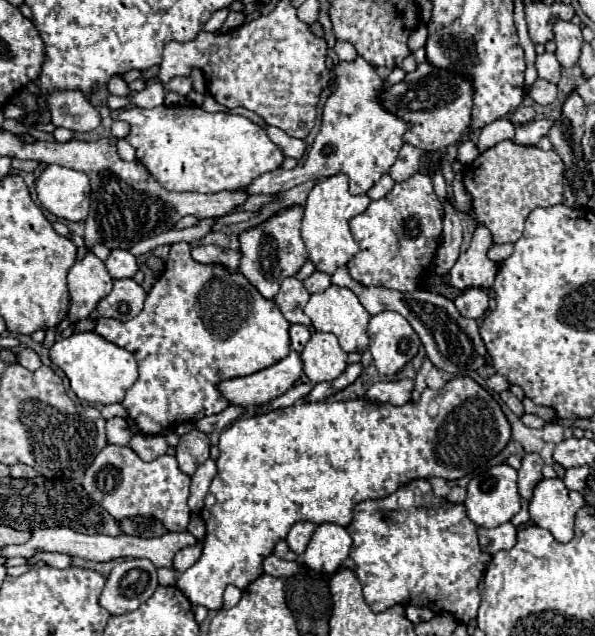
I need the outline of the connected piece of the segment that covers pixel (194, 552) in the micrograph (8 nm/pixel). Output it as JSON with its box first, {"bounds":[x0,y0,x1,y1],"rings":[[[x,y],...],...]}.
{"bounds":[174,543,202,573],"rings":[[[202,543],[178,551],[174,557],[174,571],[180,571],[180,573],[186,571],[190,565],[194,565],[194,561],[200,557],[200,553],[202,553]]]}

